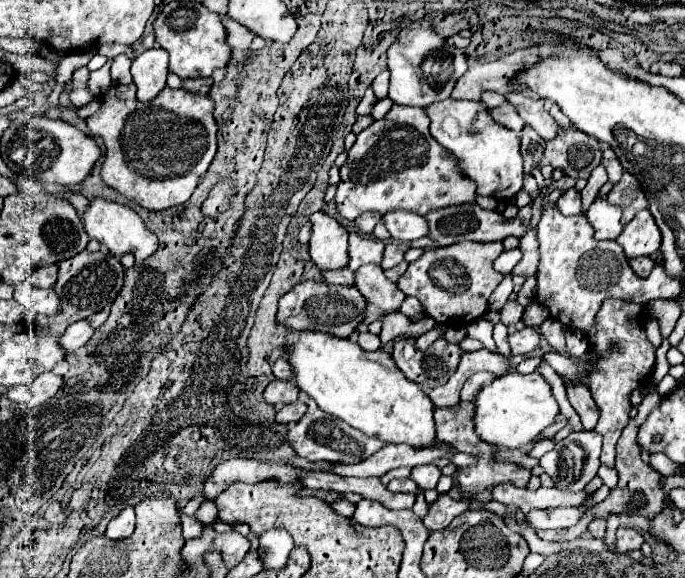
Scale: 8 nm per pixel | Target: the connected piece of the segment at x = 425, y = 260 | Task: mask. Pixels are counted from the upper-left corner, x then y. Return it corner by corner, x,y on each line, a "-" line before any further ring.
460,242
456,246
430,248
416,262
408,264
408,270
398,280
398,288
406,296
418,298
424,316
436,320
436,324
468,326
488,310
488,298
504,278
492,268
502,252
502,242

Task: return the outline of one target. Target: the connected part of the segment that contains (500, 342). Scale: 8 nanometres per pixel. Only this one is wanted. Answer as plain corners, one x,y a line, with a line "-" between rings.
501,322
494,325
493,339
497,346
497,353
502,354
505,357
509,356
511,350
508,344
508,329

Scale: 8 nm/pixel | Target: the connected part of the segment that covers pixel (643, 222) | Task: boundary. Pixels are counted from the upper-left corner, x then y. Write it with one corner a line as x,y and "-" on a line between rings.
642,210
636,214
636,218
630,224
624,226
624,230
616,238
616,242
624,248
626,258
650,256
660,248
662,234
660,234
660,228
656,226
652,214
648,210

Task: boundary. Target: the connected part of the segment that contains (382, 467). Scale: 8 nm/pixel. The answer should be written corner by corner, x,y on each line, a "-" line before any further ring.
388,444
380,452
372,454
368,460
358,464
332,464
330,472
338,476
356,476
356,478
368,478
368,476
384,476
388,470
400,468
400,466
416,466
416,464
429,464
437,458
448,458
458,468
460,466
472,466
474,456
460,454
460,452
446,451
443,447
424,448
414,450
408,444

